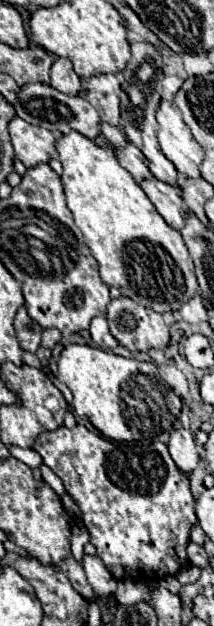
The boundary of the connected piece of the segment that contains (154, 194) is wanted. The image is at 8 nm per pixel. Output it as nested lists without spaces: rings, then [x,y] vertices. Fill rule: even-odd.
[[[145,178],[139,182],[139,186],[143,188],[147,198],[153,202],[157,212],[165,218],[169,226],[173,226],[175,230],[183,228],[185,204],[177,188],[171,188],[169,184],[163,184],[161,180],[155,180],[155,178]]]

